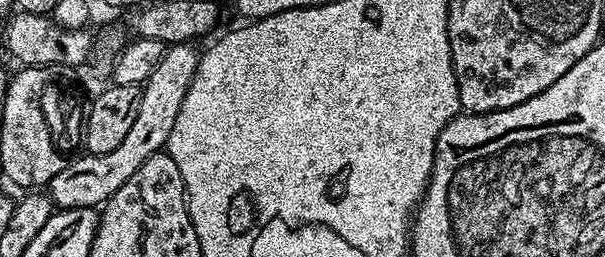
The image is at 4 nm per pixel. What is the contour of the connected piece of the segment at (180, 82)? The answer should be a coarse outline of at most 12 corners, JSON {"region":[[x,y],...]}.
{"region":[[162,50],[121,147],[68,160],[49,196],[102,206],[166,146],[200,50]]}

